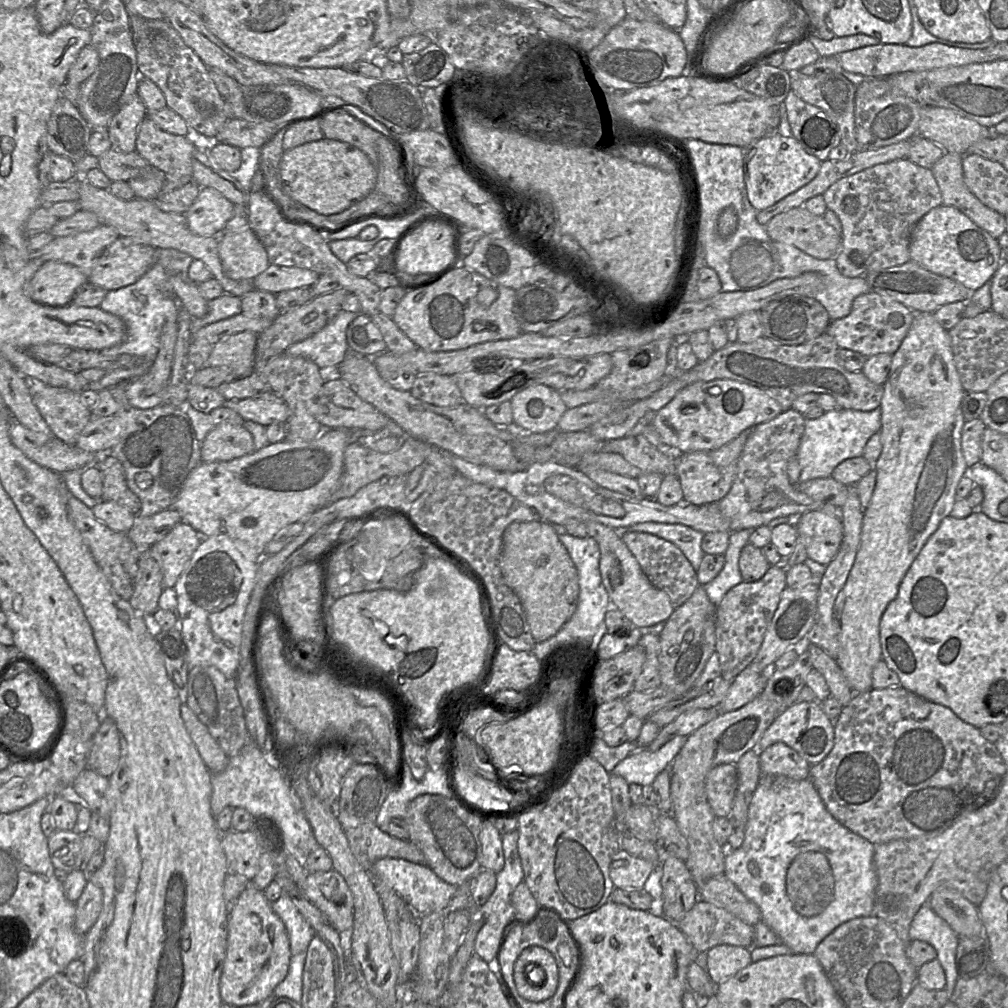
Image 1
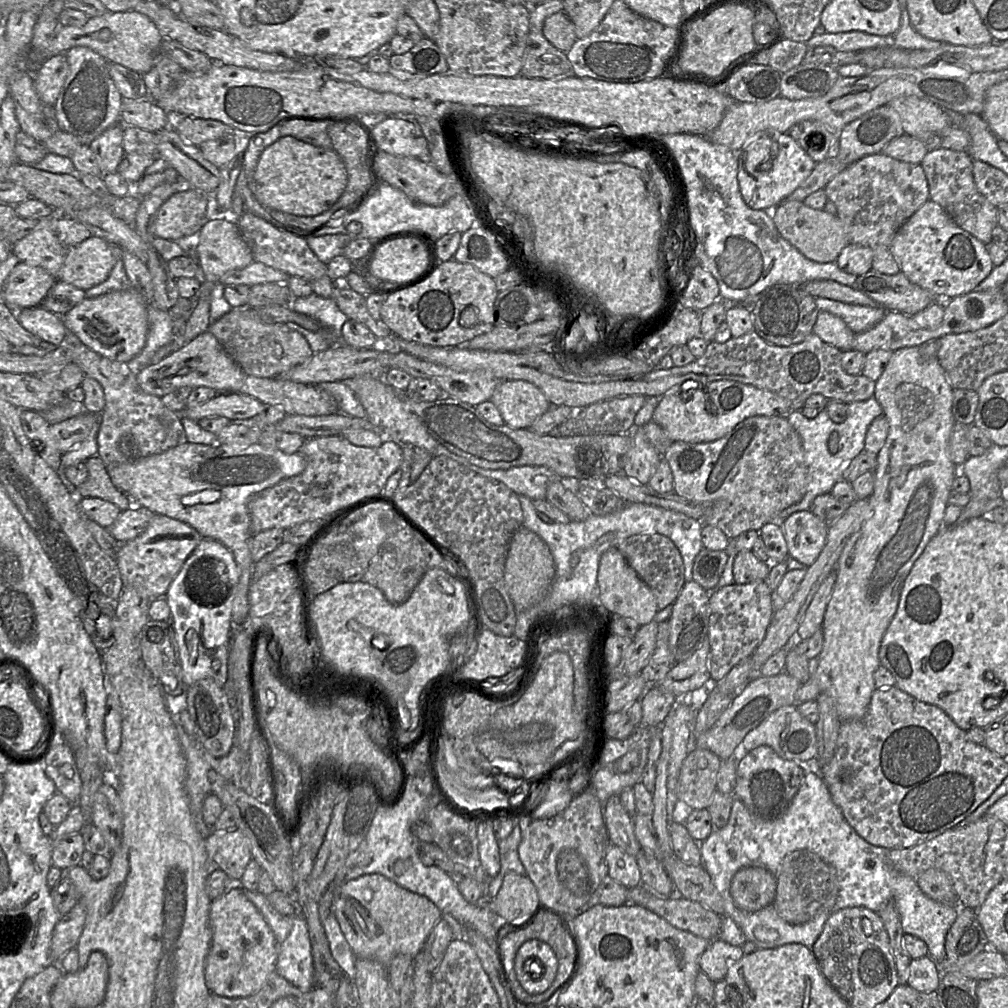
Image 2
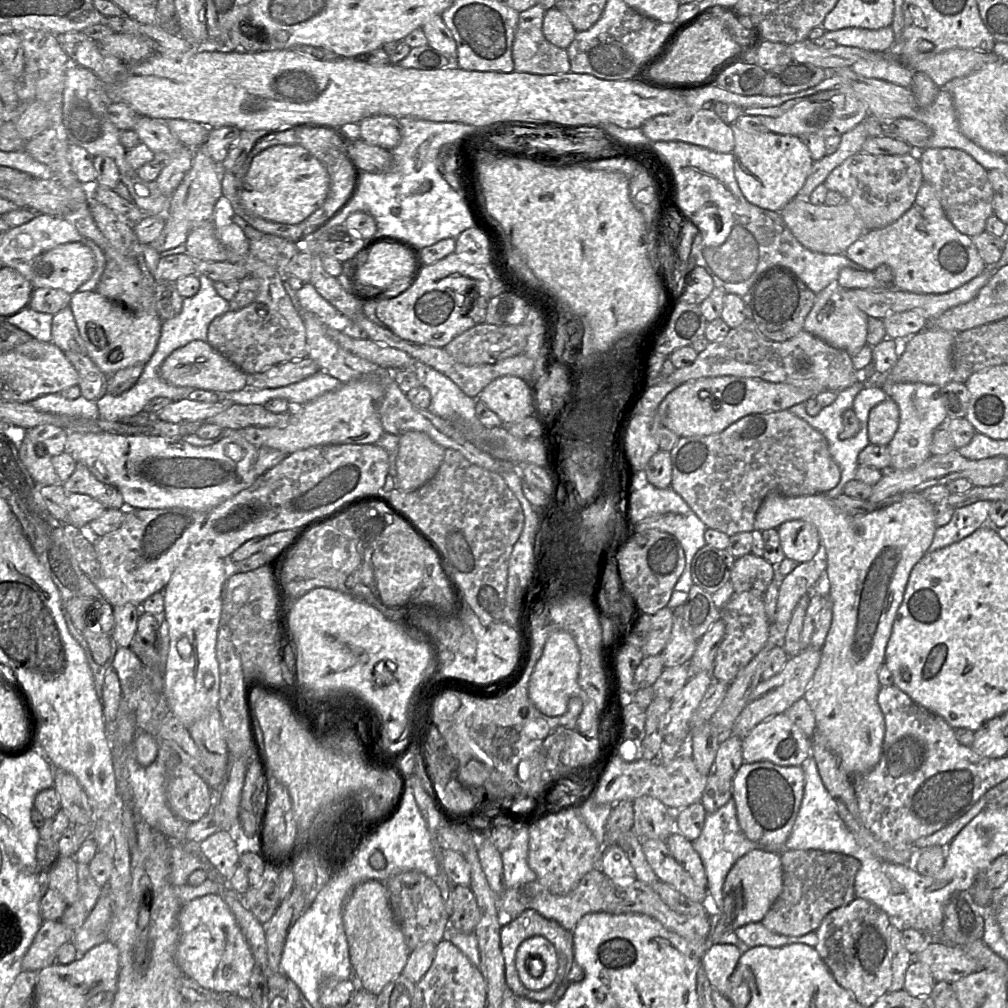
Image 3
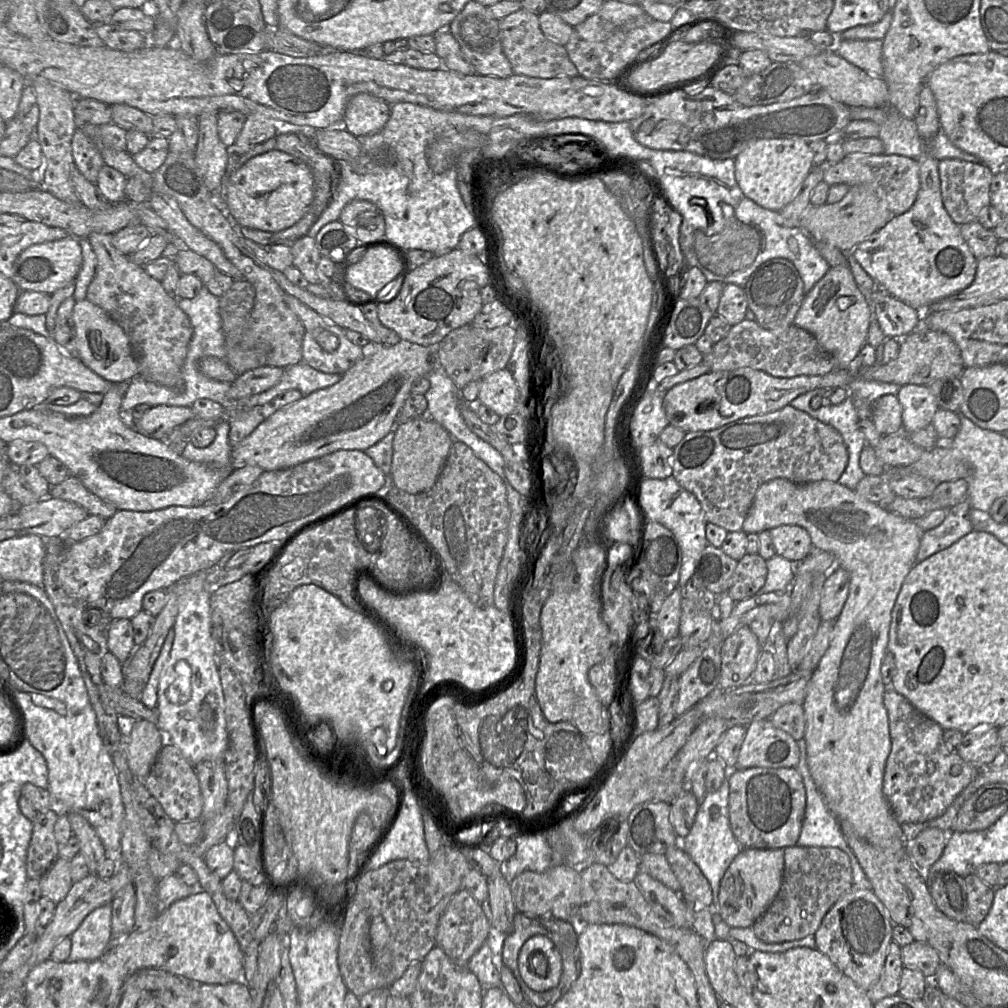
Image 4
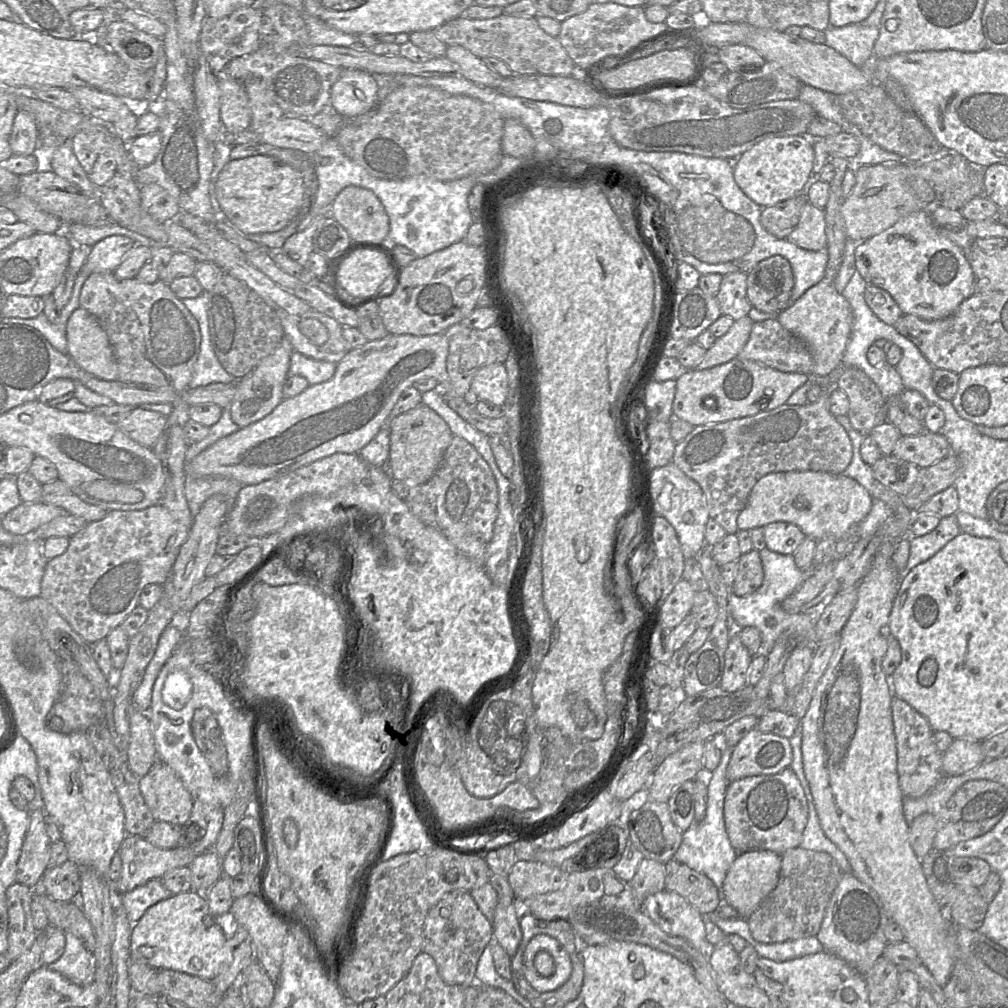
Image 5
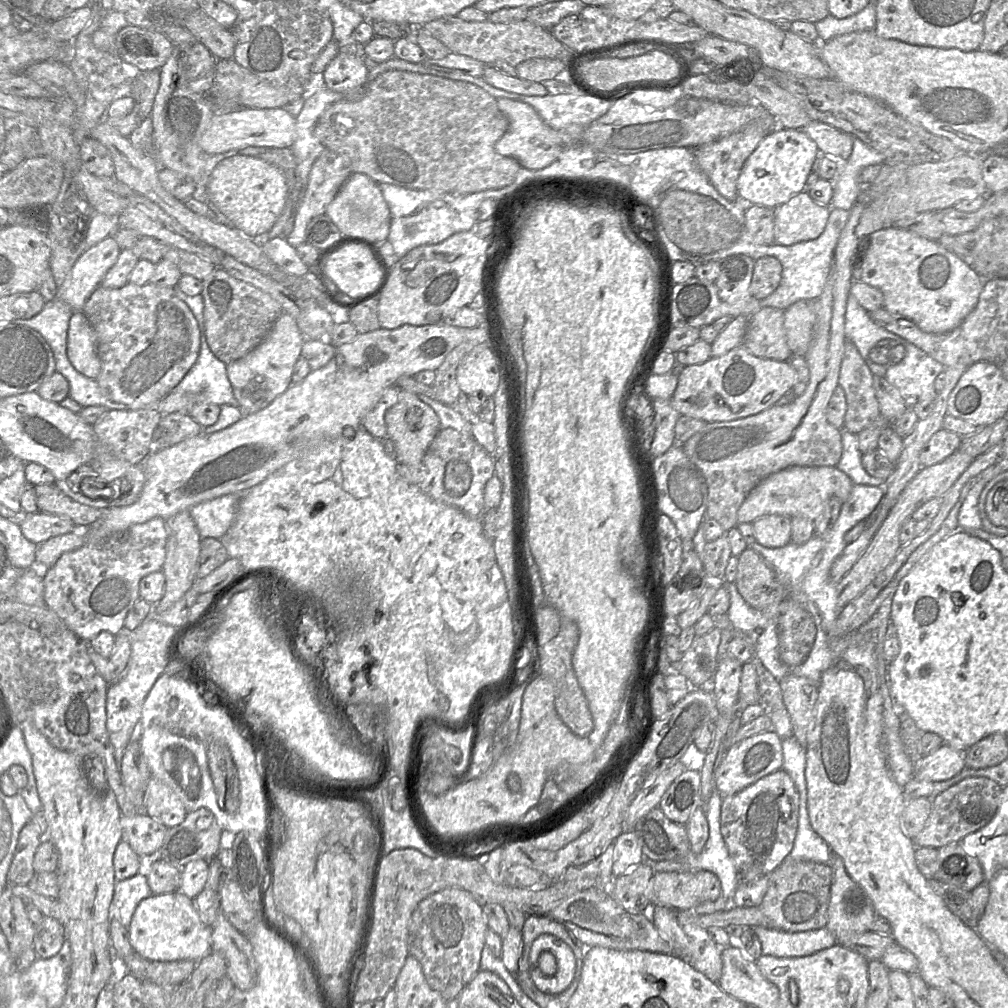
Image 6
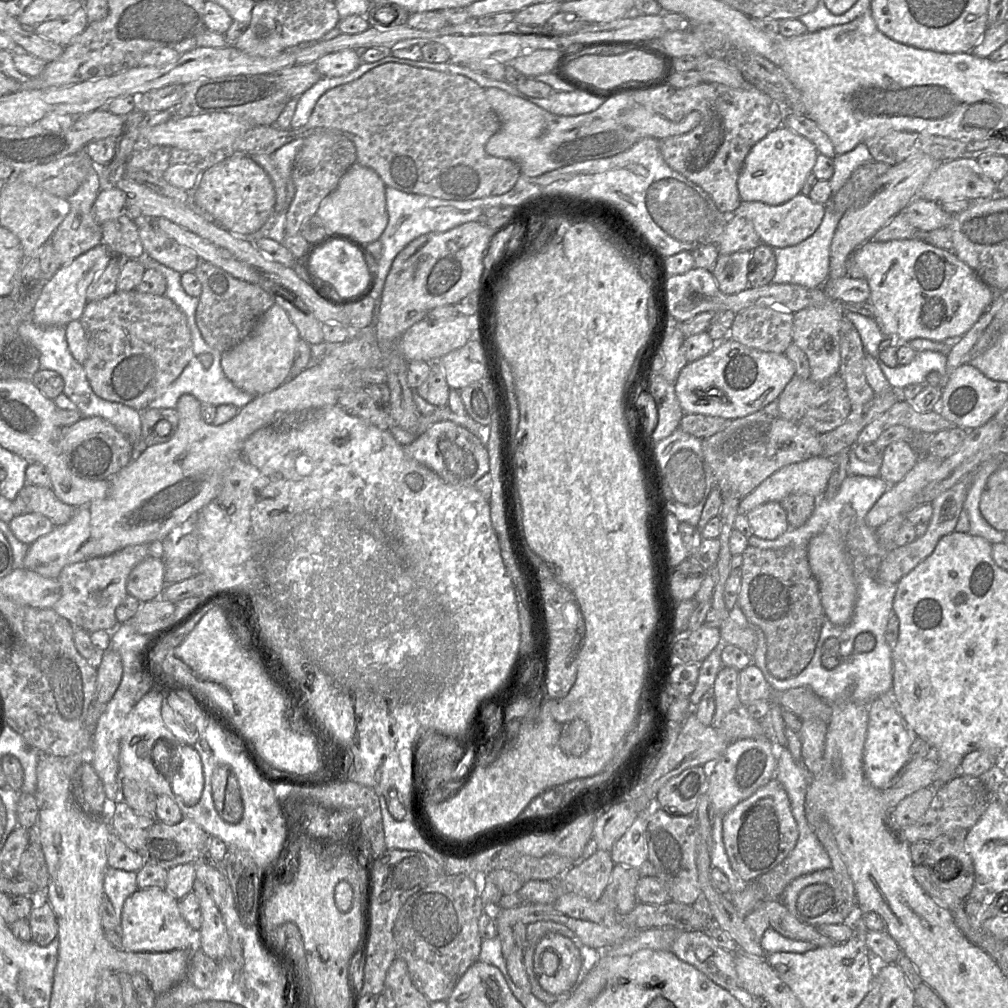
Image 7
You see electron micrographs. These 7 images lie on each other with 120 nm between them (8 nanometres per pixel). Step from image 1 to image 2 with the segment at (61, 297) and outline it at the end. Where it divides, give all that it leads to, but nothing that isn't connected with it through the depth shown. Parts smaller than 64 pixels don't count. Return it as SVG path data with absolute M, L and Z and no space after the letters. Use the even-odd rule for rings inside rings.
M20 262L6 278L3 301L12 310L41 306L51 287L59 281L40 266Z

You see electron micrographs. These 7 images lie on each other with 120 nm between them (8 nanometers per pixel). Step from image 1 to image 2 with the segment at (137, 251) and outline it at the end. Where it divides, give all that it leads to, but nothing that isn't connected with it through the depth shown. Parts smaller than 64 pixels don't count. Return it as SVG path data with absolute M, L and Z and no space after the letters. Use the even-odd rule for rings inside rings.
M91 237L69 252L56 278L86 291L104 282L115 262L111 244L100 237Z

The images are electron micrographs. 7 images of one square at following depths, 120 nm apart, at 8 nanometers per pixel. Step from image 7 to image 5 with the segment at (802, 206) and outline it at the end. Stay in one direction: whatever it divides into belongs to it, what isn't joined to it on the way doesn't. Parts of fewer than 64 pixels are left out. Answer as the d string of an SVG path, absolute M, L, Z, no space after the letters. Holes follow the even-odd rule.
M807 201L801 210L797 226L787 239L806 250L820 251L827 248L824 210Z

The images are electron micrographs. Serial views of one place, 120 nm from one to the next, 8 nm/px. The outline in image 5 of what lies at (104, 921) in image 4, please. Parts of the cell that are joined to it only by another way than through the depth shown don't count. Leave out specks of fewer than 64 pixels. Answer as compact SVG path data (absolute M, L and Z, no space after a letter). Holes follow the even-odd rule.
M65 933L65 936L64 953L58 960L47 965L48 968L75 984L91 984L96 968L96 960L92 952L72 933Z

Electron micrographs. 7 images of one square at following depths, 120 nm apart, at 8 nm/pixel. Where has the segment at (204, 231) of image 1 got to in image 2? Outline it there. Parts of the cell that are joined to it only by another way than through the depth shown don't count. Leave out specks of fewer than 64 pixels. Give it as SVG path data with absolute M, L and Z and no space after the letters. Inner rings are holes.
M193 187L174 194L160 207L153 219L152 235L177 241L199 233L207 222L210 196Z

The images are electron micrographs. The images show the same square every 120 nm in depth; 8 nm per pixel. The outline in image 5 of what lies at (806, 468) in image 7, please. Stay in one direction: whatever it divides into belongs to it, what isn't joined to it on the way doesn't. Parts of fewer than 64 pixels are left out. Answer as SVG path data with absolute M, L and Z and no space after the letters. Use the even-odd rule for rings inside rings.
M822 471L772 472L763 476L753 486L747 503L737 518L737 525L738 530L751 530L772 522L784 521L796 525L807 537L816 541L827 537L857 541L860 538L853 535L853 528L867 516L871 507L872 496L868 490L853 478L843 474Z

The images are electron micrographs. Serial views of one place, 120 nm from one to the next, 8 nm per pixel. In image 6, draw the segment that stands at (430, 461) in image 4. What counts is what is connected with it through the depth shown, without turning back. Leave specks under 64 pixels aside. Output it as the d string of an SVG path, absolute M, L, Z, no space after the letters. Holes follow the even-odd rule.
M402 390L397 402L385 412L387 436L394 445L394 457L398 464L416 465L426 453L430 443L437 435L440 420L434 410L421 401L415 393Z

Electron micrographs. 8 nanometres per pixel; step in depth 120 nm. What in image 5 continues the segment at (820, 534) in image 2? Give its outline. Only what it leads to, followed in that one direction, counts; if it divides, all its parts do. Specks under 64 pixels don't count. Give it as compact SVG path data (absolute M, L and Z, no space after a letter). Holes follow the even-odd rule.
M784 521L772 522L763 530L766 547L780 554L793 555L806 538L799 527Z

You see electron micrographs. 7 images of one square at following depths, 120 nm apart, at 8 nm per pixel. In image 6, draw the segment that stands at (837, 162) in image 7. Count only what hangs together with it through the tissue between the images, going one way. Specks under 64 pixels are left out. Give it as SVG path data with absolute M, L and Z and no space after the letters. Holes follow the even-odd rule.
M857 137L852 140L852 153L845 161L838 161L832 181L833 196L830 207L849 211L861 191L859 176L867 166L883 164L884 156L868 147Z

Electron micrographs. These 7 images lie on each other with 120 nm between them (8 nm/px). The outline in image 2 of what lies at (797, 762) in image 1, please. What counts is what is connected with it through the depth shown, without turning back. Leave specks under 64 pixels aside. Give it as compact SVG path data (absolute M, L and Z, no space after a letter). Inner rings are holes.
M762 745L738 761L734 796L758 818L776 819L790 806L804 779L805 771L796 762L780 757L771 747Z

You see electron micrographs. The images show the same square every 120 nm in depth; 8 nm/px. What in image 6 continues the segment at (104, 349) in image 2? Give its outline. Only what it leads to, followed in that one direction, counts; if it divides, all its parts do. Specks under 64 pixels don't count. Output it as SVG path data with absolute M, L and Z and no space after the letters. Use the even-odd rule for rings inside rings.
M74 311L68 326L67 356L82 375L96 379L101 370L97 337L83 311Z

